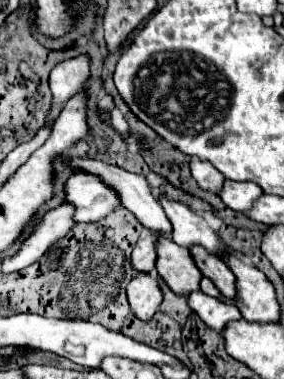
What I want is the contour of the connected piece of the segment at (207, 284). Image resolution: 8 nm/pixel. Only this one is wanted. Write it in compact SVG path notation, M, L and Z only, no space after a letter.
M201 279L201 283L199 283L199 287L201 287L201 291L205 293L205 295L209 295L209 297L215 297L215 299L219 299L219 301L223 301L223 303L227 303L227 305L231 305L231 301L229 299L225 299L219 291L217 291L217 287L209 281L209 279Z

